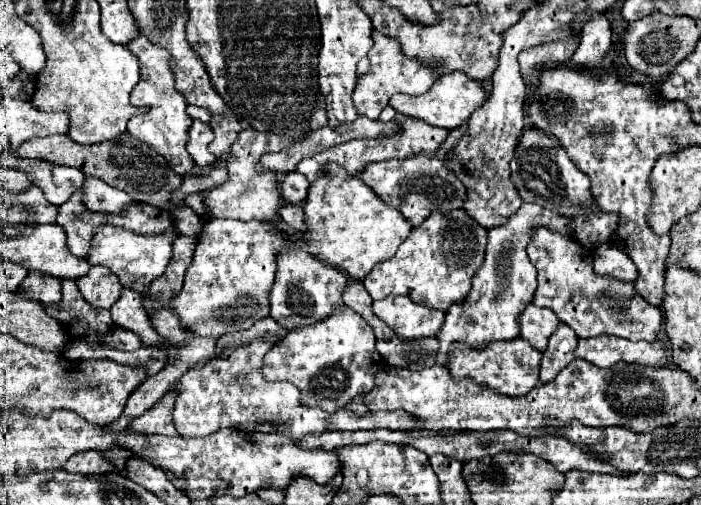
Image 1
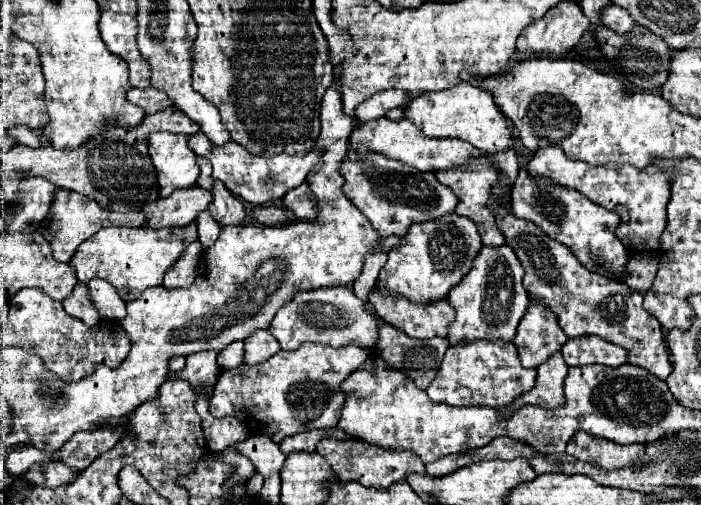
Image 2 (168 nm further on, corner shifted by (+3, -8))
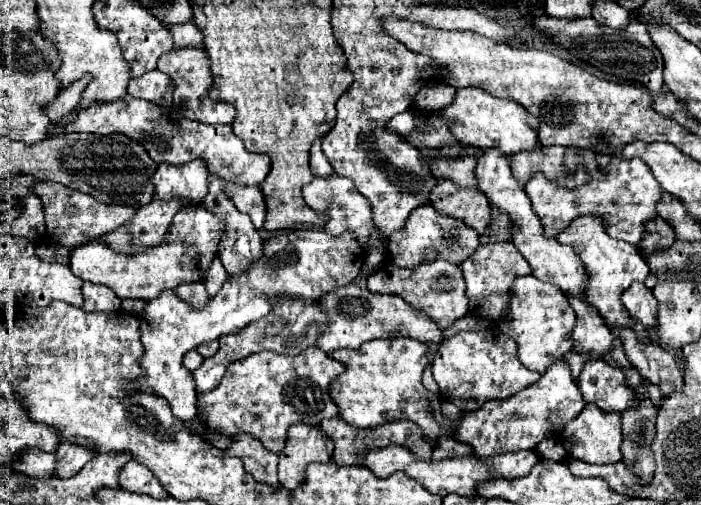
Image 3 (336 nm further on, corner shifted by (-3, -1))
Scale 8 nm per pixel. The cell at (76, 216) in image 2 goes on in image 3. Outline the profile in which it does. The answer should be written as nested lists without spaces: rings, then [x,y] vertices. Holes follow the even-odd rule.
[[[36,181],[36,185],[32,189],[44,203],[46,237],[50,241],[54,241],[56,245],[62,245],[68,251],[74,251],[78,245],[114,231],[116,227],[128,223],[128,219],[132,219],[136,215],[136,209],[130,205],[106,205],[106,203],[96,201],[90,195],[68,189],[66,185],[60,185],[60,183]]]

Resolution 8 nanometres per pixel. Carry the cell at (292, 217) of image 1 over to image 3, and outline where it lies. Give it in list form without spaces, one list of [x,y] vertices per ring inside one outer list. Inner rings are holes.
[[[230,183],[228,195],[232,197],[232,201],[242,213],[248,213],[252,217],[252,223],[256,225],[256,229],[262,229],[266,219],[266,201],[262,191],[258,187],[240,187]]]

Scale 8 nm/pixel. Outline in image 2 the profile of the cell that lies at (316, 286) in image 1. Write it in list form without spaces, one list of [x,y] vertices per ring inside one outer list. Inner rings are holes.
[[[348,286],[320,288],[314,292],[300,292],[290,304],[286,304],[272,320],[270,332],[280,342],[284,350],[296,350],[304,342],[328,344],[340,348],[346,344],[356,344],[360,348],[372,350],[378,344],[378,316],[372,316],[364,302]]]

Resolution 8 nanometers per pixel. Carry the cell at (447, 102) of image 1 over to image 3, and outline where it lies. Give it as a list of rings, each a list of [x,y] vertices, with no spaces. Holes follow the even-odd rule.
[[[476,87],[456,89],[454,101],[442,107],[438,113],[448,121],[450,133],[456,137],[456,141],[464,145],[496,147],[504,153],[532,151],[538,147],[538,137],[536,137],[538,121],[530,117],[520,103],[512,99],[492,97],[490,93],[484,93],[484,89],[476,89]]]

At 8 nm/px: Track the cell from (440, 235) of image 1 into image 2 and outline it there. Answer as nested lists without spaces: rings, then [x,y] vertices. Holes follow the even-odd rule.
[[[448,214],[438,220],[414,224],[402,238],[402,244],[388,252],[388,262],[384,264],[376,290],[392,296],[406,296],[408,300],[430,304],[444,300],[452,286],[456,286],[472,268],[472,260],[482,248],[476,224],[458,214]],[[432,240],[432,250],[430,250]]]

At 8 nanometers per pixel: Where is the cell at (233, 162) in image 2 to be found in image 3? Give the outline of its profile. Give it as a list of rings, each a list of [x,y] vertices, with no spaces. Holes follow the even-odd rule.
[[[82,77],[80,81],[72,83],[70,87],[62,89],[58,97],[50,103],[48,107],[48,117],[50,117],[50,133],[72,133],[72,131],[84,131],[84,133],[98,133],[98,135],[110,135],[110,133],[124,133],[132,137],[134,141],[142,143],[150,157],[158,163],[186,163],[196,157],[202,157],[206,161],[206,167],[210,173],[220,175],[226,181],[232,181],[236,185],[250,185],[250,187],[260,187],[262,181],[268,177],[270,171],[270,157],[262,153],[250,153],[244,143],[232,133],[230,125],[206,125],[198,123],[186,117],[180,117],[174,109],[164,109],[152,101],[136,99],[132,95],[126,95],[120,101],[114,103],[98,103],[88,109],[82,109],[78,113],[78,119],[72,121],[70,125],[56,127],[56,123],[70,113],[78,103],[84,87],[88,85],[88,77]]]

